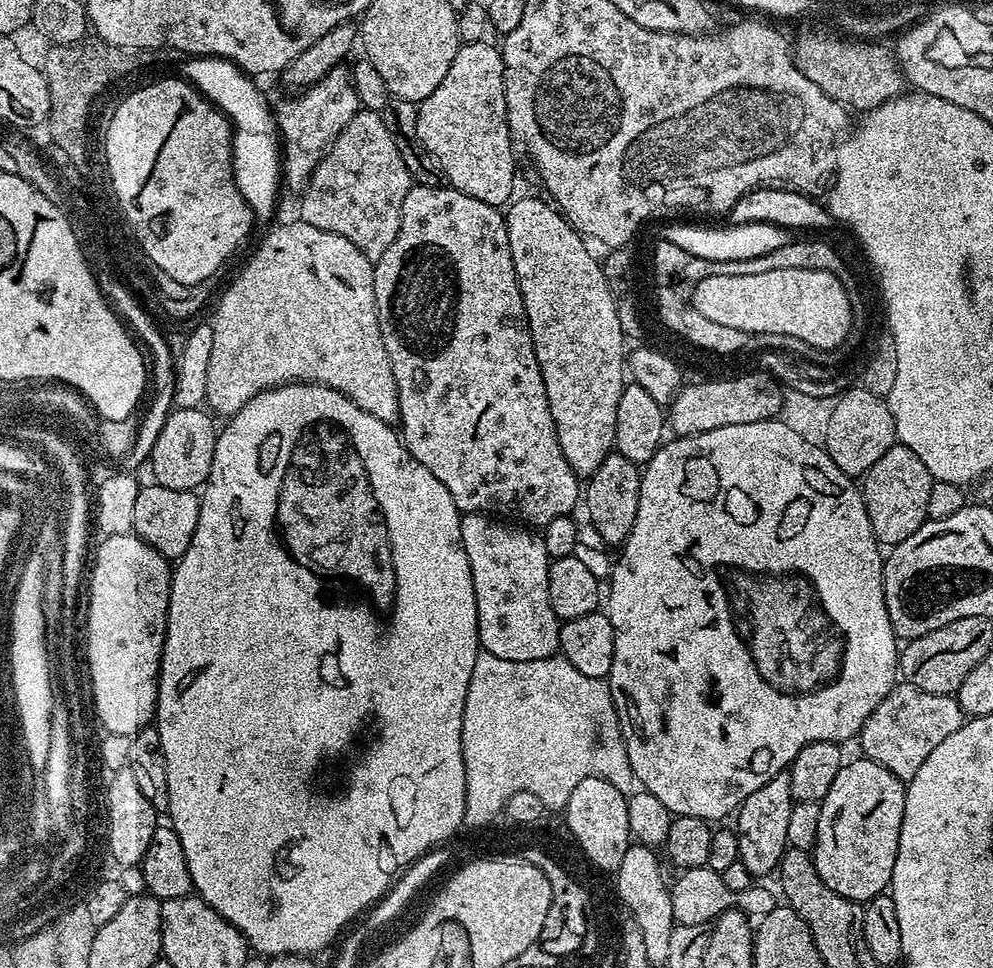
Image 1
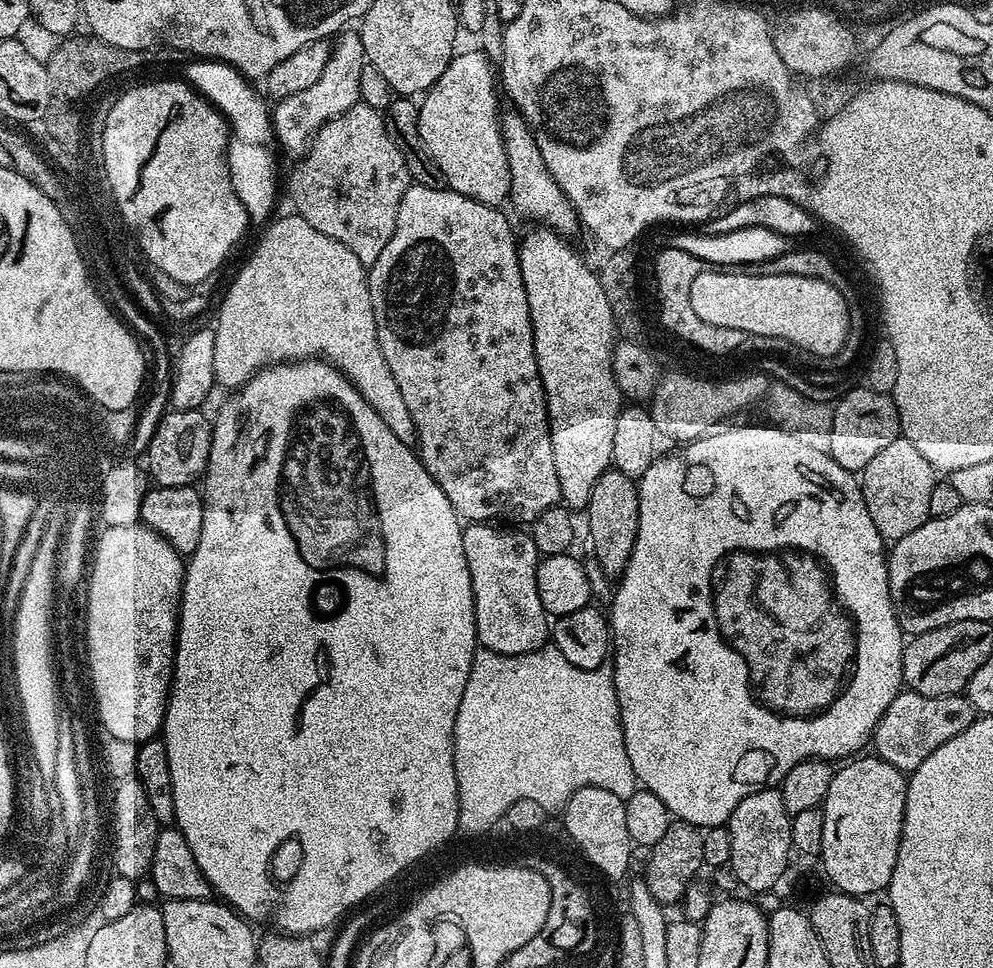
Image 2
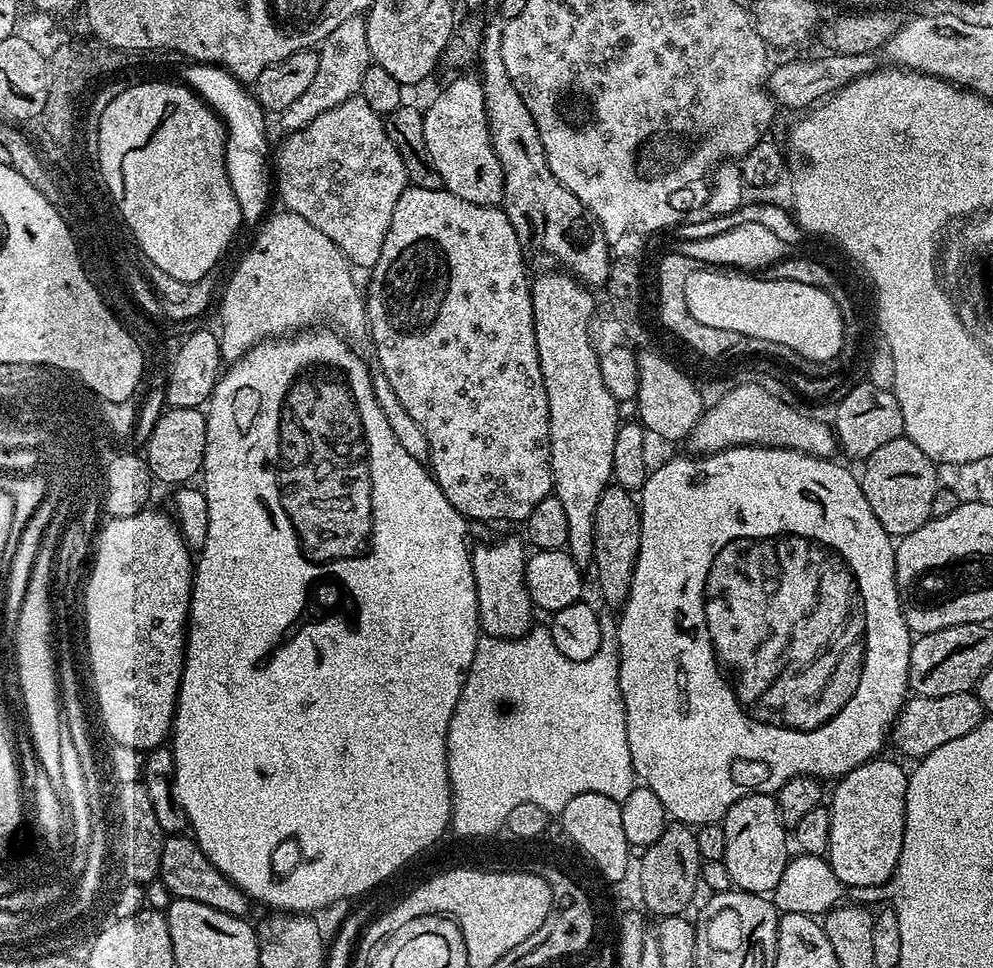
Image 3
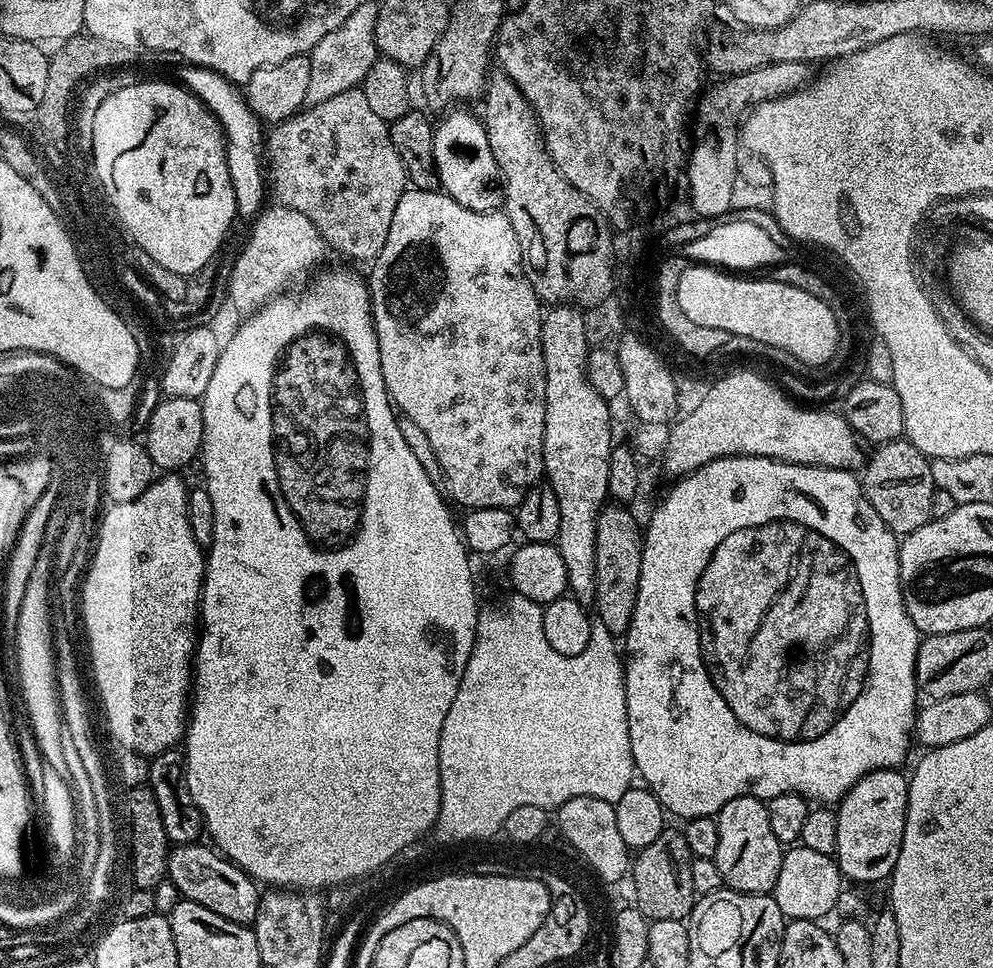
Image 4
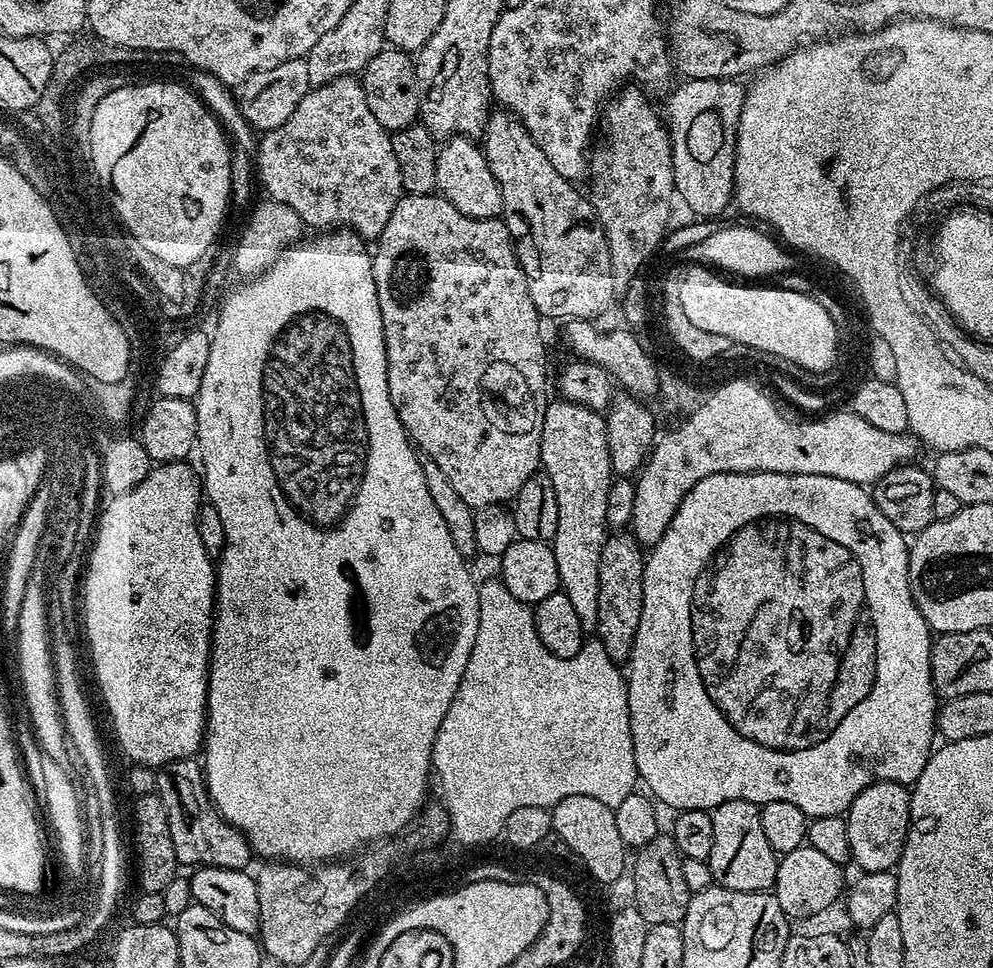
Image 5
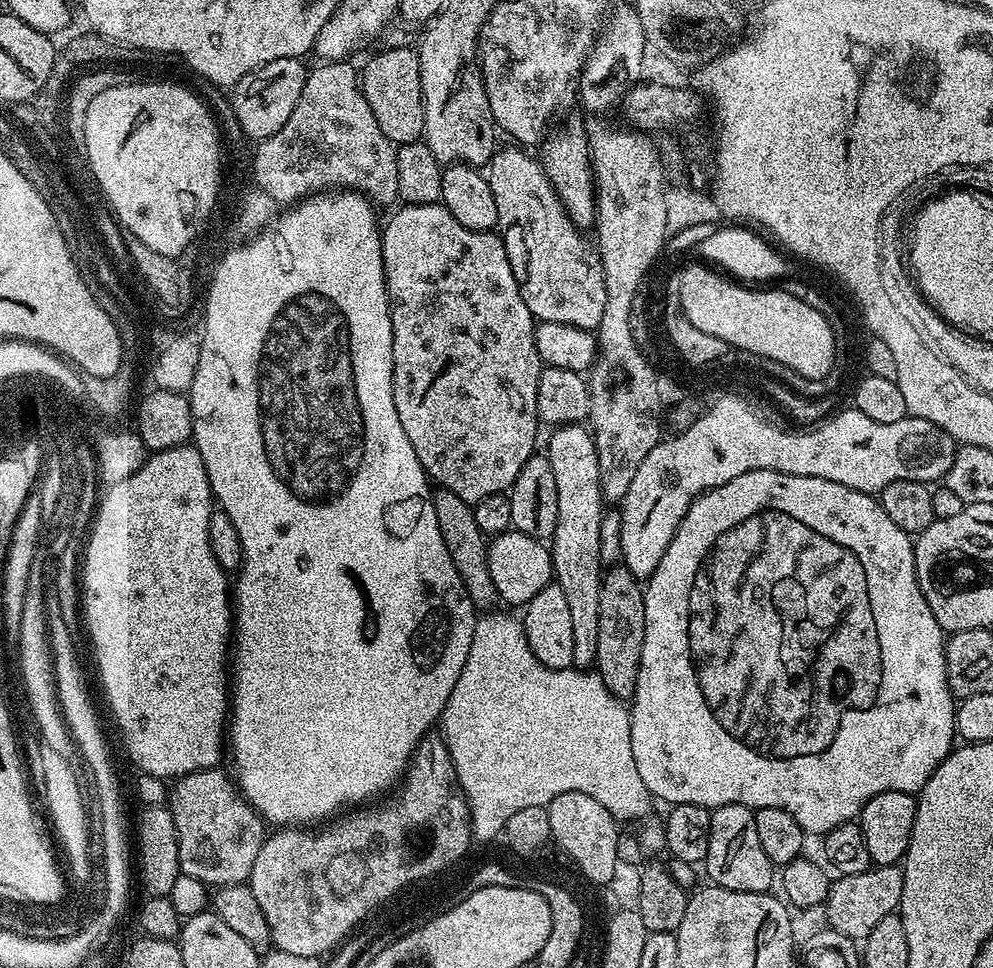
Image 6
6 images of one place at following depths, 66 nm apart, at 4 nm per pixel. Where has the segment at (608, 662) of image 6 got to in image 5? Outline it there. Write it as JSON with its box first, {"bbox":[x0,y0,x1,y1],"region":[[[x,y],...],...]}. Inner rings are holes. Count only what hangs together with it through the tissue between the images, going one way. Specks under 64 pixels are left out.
{"bbox":[594,530,645,662],"region":[[[624,530],[609,535],[602,546],[602,562],[598,562],[598,618],[594,632],[600,635],[597,636],[598,643],[615,662],[627,661],[632,655],[638,622],[642,618],[645,559],[636,537]]]}

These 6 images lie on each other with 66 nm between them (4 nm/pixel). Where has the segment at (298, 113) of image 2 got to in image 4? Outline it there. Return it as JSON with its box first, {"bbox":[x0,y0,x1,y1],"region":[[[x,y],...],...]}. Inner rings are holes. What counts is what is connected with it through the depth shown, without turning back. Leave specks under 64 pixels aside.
{"bbox":[306,2,378,104],"region":[[[366,2],[342,22],[322,42],[318,42],[307,53],[310,62],[310,86],[306,90],[308,104],[326,102],[326,98],[334,98],[334,94],[342,94],[342,90],[359,88],[364,83],[370,66],[378,59],[376,50],[376,23],[378,22],[378,7],[375,3]]]}

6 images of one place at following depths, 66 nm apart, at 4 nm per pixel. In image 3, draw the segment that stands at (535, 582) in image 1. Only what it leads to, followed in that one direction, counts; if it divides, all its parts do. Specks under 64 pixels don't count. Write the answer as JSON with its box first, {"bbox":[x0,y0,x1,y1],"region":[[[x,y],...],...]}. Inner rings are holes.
{"bbox":[471,536,534,640],"region":[[[508,536],[505,540],[496,540],[493,544],[480,544],[477,548],[475,545],[471,549],[480,626],[483,635],[497,636],[500,640],[515,640],[534,624],[534,605],[524,581],[529,553],[524,552],[525,541],[520,540]]]}

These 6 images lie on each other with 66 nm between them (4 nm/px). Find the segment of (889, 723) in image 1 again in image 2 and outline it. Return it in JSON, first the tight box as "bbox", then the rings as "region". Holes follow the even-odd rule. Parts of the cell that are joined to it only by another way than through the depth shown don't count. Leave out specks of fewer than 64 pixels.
{"bbox":[870,690,974,774],"region":[[[902,690],[894,702],[886,706],[886,714],[882,714],[873,730],[870,744],[876,747],[873,748],[875,755],[881,760],[890,762],[890,766],[902,773],[911,774],[915,768],[922,766],[922,762],[926,762],[930,754],[934,754],[934,750],[938,750],[938,746],[942,746],[942,742],[950,742],[950,738],[962,734],[973,719],[974,709],[967,695],[930,698],[911,690]]]}

